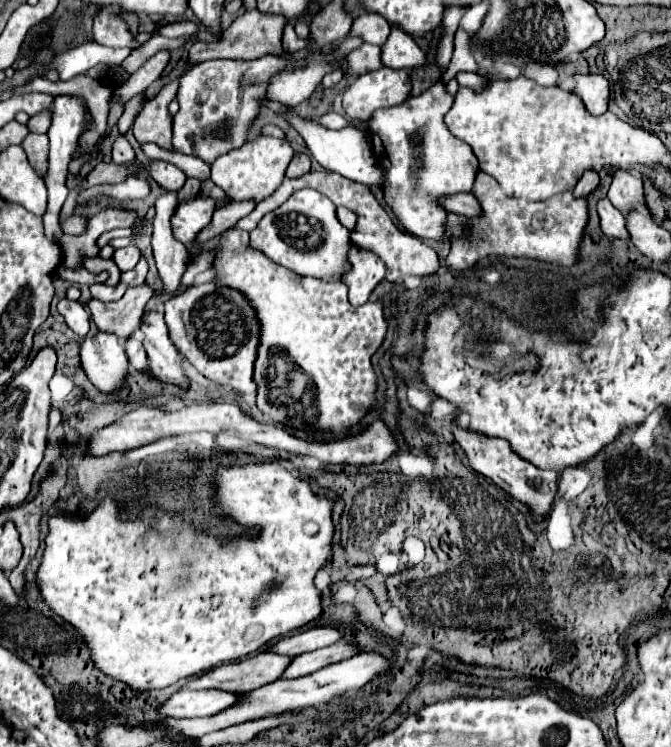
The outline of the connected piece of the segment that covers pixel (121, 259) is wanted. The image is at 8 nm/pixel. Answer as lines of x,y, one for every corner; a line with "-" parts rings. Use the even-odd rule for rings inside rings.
129,245
129,247
123,247
123,249
115,249
115,253
113,253
113,261
121,271
133,269
137,265
139,257
141,257
141,253
139,253
139,249
135,245

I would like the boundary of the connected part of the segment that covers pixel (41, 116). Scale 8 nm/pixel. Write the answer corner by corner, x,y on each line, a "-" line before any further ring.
51,107
30,118
27,127
31,133
47,133
51,127

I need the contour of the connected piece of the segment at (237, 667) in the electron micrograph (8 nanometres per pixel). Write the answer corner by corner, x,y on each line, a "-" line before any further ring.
259,653
247,659
219,665
201,677
193,677
185,683
187,689
229,689
231,693
259,689
281,677
291,657
275,653

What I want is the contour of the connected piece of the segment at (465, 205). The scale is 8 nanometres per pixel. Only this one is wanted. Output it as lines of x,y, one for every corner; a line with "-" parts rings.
459,193
447,197
441,201
441,205
445,205
445,209
449,209
451,213
461,213
465,217
477,217
477,213
481,213
481,205
477,205
473,193

